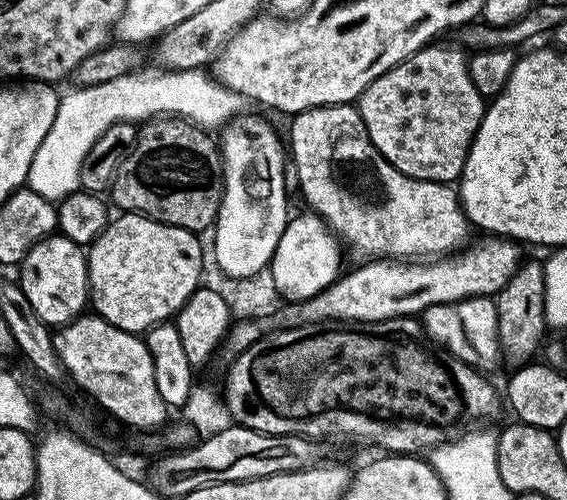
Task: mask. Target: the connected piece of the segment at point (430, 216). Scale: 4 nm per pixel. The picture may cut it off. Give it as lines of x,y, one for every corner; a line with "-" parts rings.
347,104
345,106
317,106
311,110
305,110
293,115
290,126
290,142
288,138
288,154
292,159
292,170
298,173
298,186
306,197
306,202
313,213
318,214
338,236
341,245
347,251
350,250
358,257
358,260
437,260
443,256
453,255
461,251
467,245
466,237
472,231
472,223
462,211
462,200
458,196
457,189
453,185
444,182
429,182
419,178
409,178
398,171
395,166
388,164
384,156
372,144
368,136
368,128
364,128
364,120
360,116
357,105

